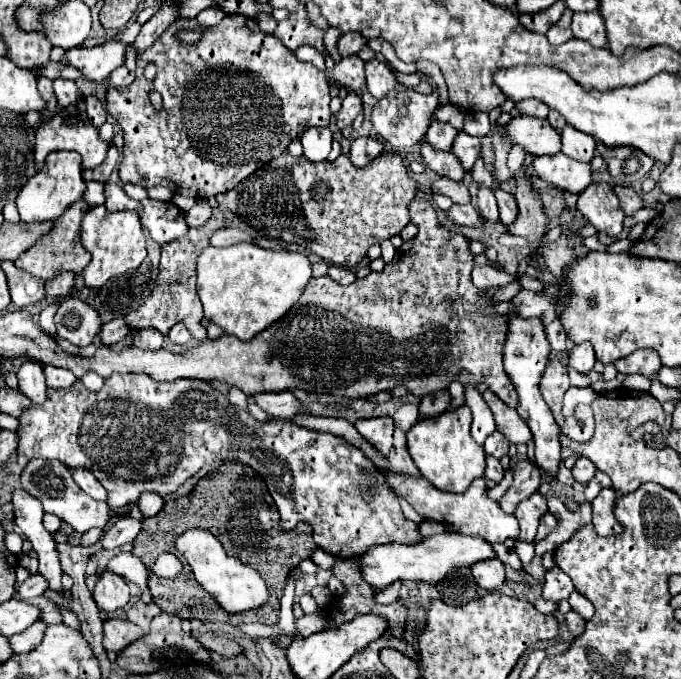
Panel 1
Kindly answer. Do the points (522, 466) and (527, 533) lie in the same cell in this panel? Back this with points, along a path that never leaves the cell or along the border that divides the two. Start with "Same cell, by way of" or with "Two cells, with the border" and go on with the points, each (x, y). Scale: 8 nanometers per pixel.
Two cells, with the border (514, 514), (515, 510), (517, 509), (517, 506), (523, 500), (530, 498), (535, 492), (538, 491)

